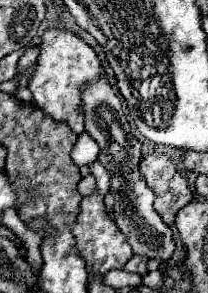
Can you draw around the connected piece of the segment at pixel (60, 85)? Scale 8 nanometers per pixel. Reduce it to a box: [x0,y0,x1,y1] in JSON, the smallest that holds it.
[28,26,104,134]

